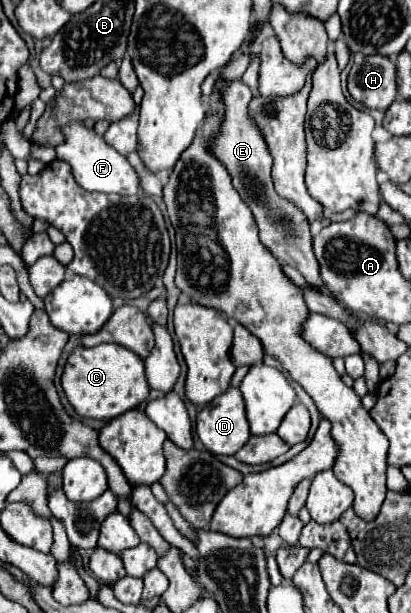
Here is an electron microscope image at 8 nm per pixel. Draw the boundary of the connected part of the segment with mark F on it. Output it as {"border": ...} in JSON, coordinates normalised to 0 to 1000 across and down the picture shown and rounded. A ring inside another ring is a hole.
{"border":[[[173,201],[168,207],[158,207],[153,217],[158,217],[158,233],[139,237],[139,256],[173,269],[187,299],[207,312],[285,315],[285,318],[338,315],[338,285],[328,282],[319,266],[294,250],[285,250],[270,237],[260,237],[251,223],[231,220],[226,210],[212,210],[202,201]]]}

